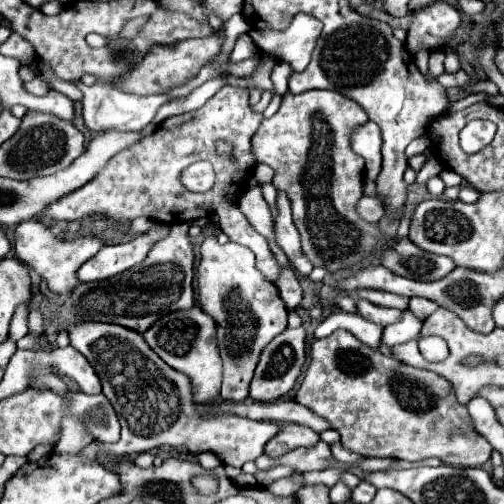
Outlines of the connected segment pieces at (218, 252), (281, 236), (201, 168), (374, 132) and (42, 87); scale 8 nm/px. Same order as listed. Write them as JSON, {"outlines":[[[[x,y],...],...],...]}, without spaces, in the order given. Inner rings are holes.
{"outlines":[[[[209,235],[201,245],[199,263],[199,305],[217,323],[217,345],[223,359],[223,389],[225,401],[245,401],[249,397],[249,383],[257,367],[259,355],[273,341],[275,335],[287,329],[287,307],[279,297],[277,287],[259,273],[251,249],[225,243],[219,245],[215,235]]],[[[279,191],[277,195],[277,215],[275,215],[275,237],[279,247],[285,251],[285,255],[289,257],[291,265],[301,273],[301,275],[309,275],[313,265],[311,261],[303,255],[301,259],[301,241],[299,241],[299,231],[293,225],[291,219],[291,203],[285,191]]],[[[197,161],[191,163],[189,167],[183,169],[181,173],[181,183],[189,191],[207,191],[215,183],[215,171],[209,161]]],[[[367,123],[361,125],[353,131],[351,135],[351,147],[357,155],[361,155],[365,159],[365,171],[367,171],[367,179],[375,181],[379,175],[382,165],[382,137],[380,128],[375,123]]],[[[35,77],[32,81],[24,84],[25,89],[36,96],[43,96],[48,93],[49,87],[39,77]]]]}

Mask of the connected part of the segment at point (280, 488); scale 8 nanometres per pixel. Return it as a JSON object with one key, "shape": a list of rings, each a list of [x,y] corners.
{"shape":[[[295,473],[291,477],[285,477],[285,479],[279,479],[279,481],[271,483],[267,489],[275,495],[291,495],[291,493],[297,493],[303,485],[305,485],[303,477],[299,473]]]}

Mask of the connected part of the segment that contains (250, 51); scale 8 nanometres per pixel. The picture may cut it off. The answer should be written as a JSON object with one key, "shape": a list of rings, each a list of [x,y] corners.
{"shape":[[[248,33],[241,34],[235,43],[234,49],[230,54],[233,63],[251,57],[260,57],[260,51]]]}

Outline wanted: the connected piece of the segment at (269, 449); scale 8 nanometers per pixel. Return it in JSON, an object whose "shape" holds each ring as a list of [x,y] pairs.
{"shape":[[[285,423],[281,431],[265,445],[265,453],[271,457],[283,455],[295,447],[311,447],[319,441],[319,433],[307,425]]]}

